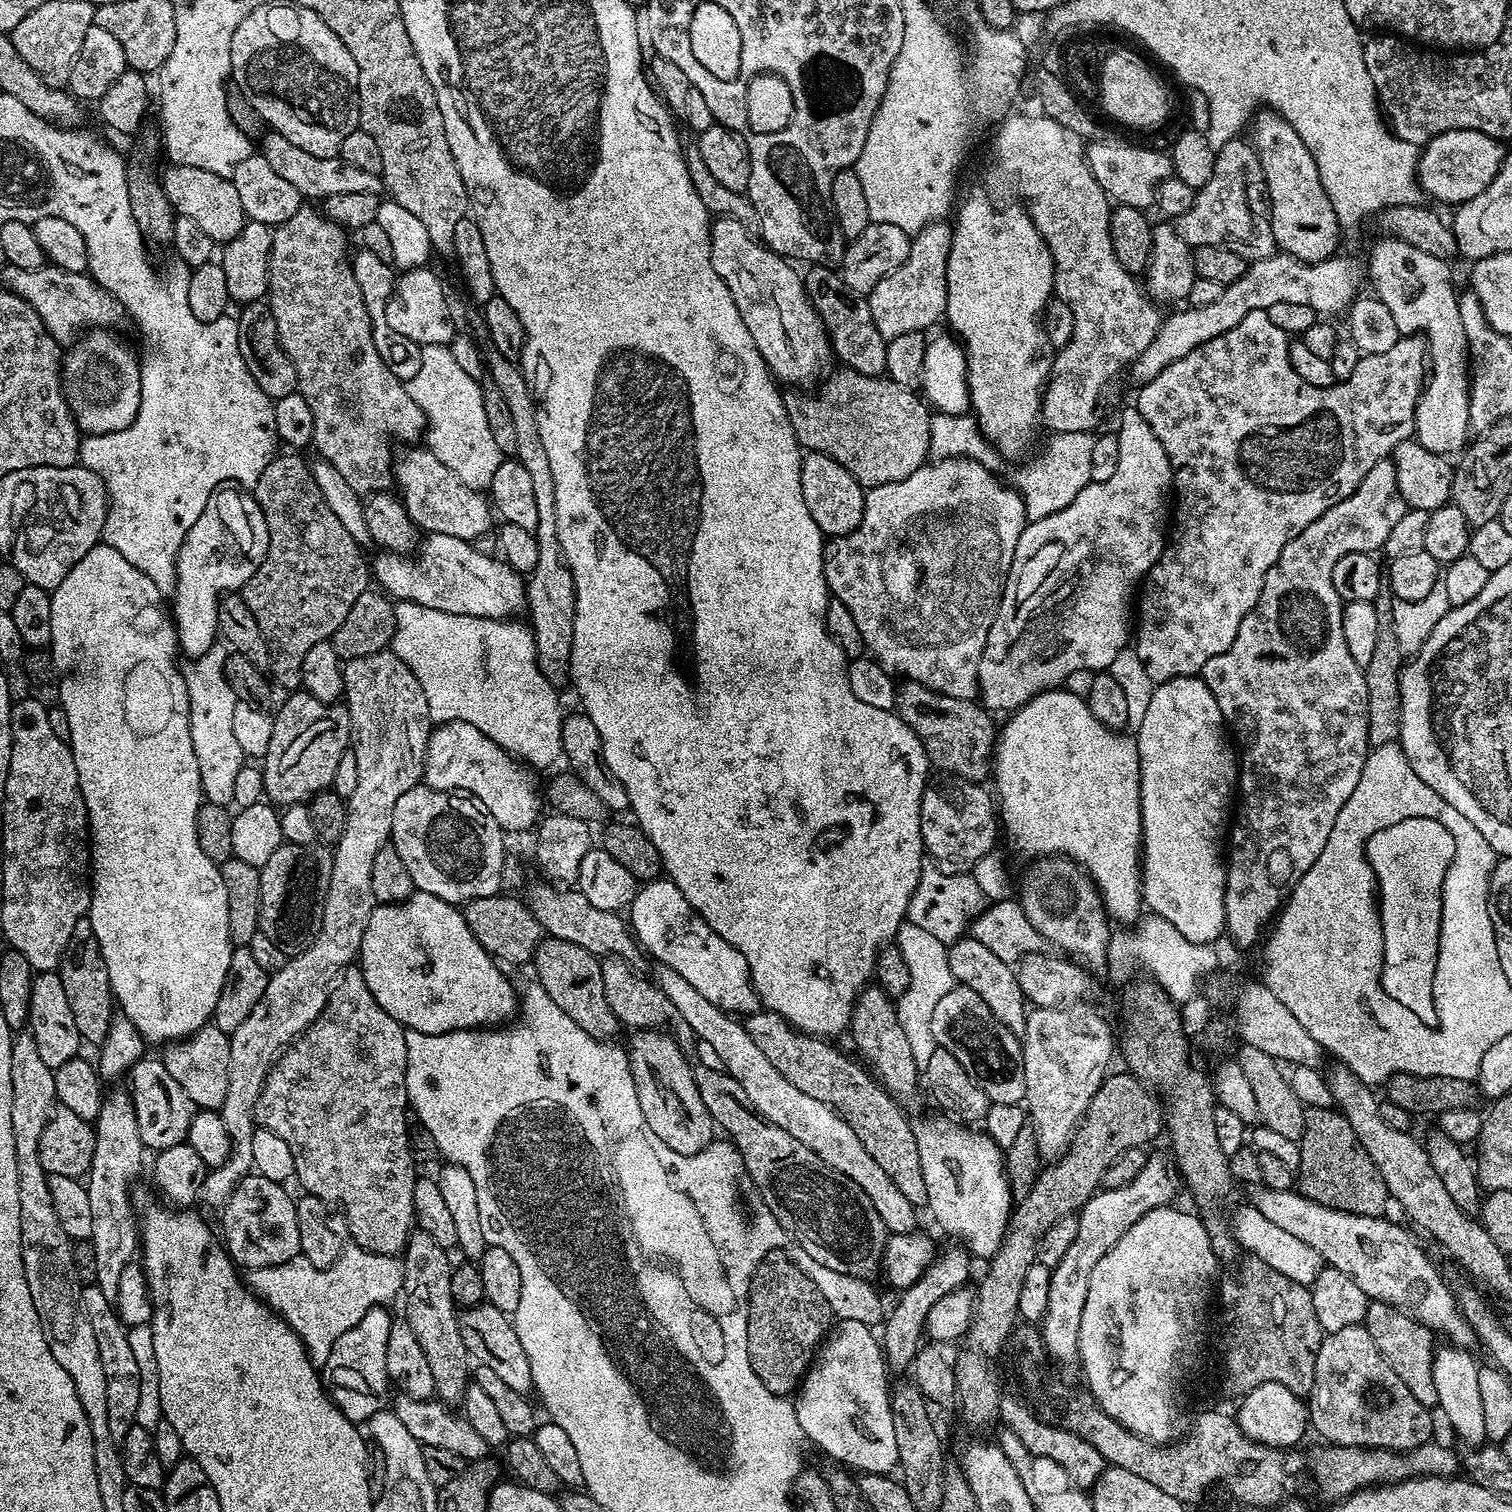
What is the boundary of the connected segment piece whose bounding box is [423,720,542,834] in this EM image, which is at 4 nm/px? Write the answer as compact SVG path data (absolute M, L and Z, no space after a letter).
M451 720L436 724L428 737L423 783L439 792L471 796L496 819L505 833L512 834L524 832L528 827L531 829L541 815L542 792L539 787L536 789L536 780L531 771L531 767L525 766L512 753L486 738L482 730L470 726L468 722Z

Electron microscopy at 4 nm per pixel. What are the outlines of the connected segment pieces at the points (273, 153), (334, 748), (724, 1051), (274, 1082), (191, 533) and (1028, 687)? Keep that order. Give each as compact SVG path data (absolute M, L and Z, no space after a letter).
M271 130L263 133L263 140L262 155L266 158L266 162L270 162L270 166L274 166L274 171L281 178L286 178L286 182L290 182L290 186L294 186L294 190L298 190L301 197L308 199L309 196L312 199L309 201L322 202L330 194L355 194L357 192L380 194L385 191L384 182L380 176L369 174L367 170L358 170L358 166L350 166L339 156L318 158L314 154L306 154L306 150L294 146L294 142L282 138L282 134Z
M303 690L293 691L289 696L292 697L272 716L270 750L262 757L263 795L276 806L303 804L320 792L331 789L334 770L338 770L342 754L349 751L352 734L352 723L343 703L327 704Z
M657 963L652 973L651 979L678 1006L678 1014L686 1018L690 1030L694 1030L697 1040L710 1042L714 1046L714 1051L722 1058L724 1071L732 1075L746 1090L746 1098L764 1115L774 1126L782 1126L790 1138L798 1138L802 1146L810 1146L826 1166L830 1166L834 1171L841 1172L846 1178L850 1178L859 1188L864 1191L866 1198L878 1210L878 1216L882 1218L884 1225L888 1227L889 1233L911 1232L917 1227L916 1212L917 1209L890 1182L890 1174L870 1158L870 1153L866 1151L866 1146L862 1146L862 1141L854 1130L850 1130L847 1122L840 1117L832 1107L826 1102L818 1102L818 1098L810 1098L810 1094L802 1094L798 1086L794 1086L787 1078L782 1078L778 1070L770 1063L770 1058L754 1046L754 1038L750 1038L747 1027L739 1019L726 1014L718 1006L714 1006L709 999L702 998L689 982L686 982L682 975L676 973L664 964Z
M349 966L340 973L337 981L328 994L328 1001L322 1014L307 1028L304 1035L296 1039L296 1043L285 1051L284 1055L272 1065L266 1082L262 1086L262 1094L256 1103L255 1123L259 1127L278 1134L283 1138L286 1146L290 1146L290 1154L294 1154L295 1183L304 1187L303 1191L309 1196L317 1196L329 1206L335 1206L342 1213L344 1221L348 1223L348 1235L351 1243L358 1248L365 1248L368 1252L377 1252L383 1256L399 1257L408 1244L408 1237L414 1231L414 1186L418 1179L417 1165L412 1163L410 1146L408 1145L408 1125L410 1123L410 1105L406 1090L406 1038L405 1029L370 994L370 986L366 986L366 978L360 973L359 967Z
M221 486L206 502L206 510L190 526L186 538L176 555L176 590L170 612L176 626L176 639L185 657L195 658L206 654L218 640L218 606L225 593L239 593L254 570L268 557L268 527L255 495L239 486Z
M1135 406L1128 409L1120 416L1120 429L1115 429L1118 437L1118 467L1114 469L1114 475L1106 478L1106 482L1098 482L1088 485L1066 506L1057 512L1049 512L1041 520L1025 523L1022 534L1018 538L1018 546L1014 550L1014 562L1010 566L1008 580L1004 583L1004 593L1000 599L998 610L994 614L994 622L990 626L990 634L986 634L986 646L982 650L982 658L978 662L978 676L980 691L979 703L988 709L989 713L1004 712L1011 714L1017 708L1021 708L1027 700L1032 700L1040 692L1050 692L1067 685L1070 674L1086 672L1100 674L1111 669L1114 658L1130 644L1130 629L1134 624L1134 593L1141 587L1142 581L1148 572L1158 562L1158 558L1164 552L1166 543L1166 525L1170 520L1170 489L1172 488L1172 463L1168 460L1166 450L1162 442L1150 430L1150 422L1142 418L1142 414Z

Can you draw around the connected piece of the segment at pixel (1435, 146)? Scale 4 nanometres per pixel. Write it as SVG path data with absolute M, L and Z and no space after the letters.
M1455 128L1438 134L1423 145L1416 167L1416 179L1424 189L1425 197L1433 196L1444 204L1459 206L1478 198L1498 174L1504 164L1505 145L1473 128Z

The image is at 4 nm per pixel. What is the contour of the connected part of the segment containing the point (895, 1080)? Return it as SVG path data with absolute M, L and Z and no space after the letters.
M879 986L865 987L852 1005L851 1032L857 1050L865 1056L863 1059L867 1067L884 1085L884 1089L896 1097L897 1101L905 1102L904 1100L910 1099L915 1094L916 1087L919 1084L921 1087L922 1072L914 1062L910 1038L906 1038L906 1030L902 1030L893 997L888 996Z

